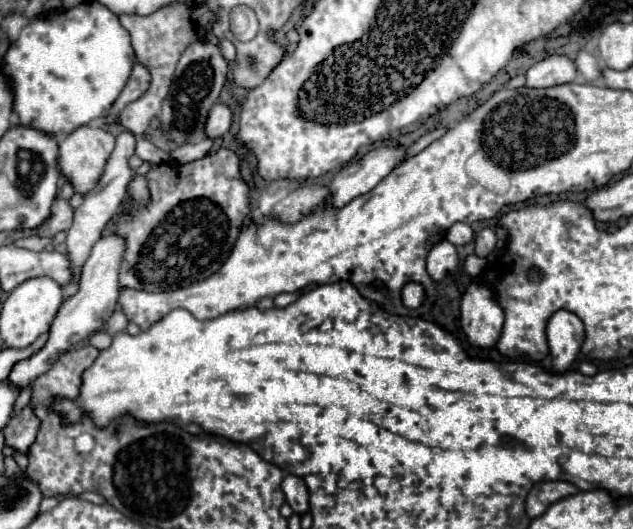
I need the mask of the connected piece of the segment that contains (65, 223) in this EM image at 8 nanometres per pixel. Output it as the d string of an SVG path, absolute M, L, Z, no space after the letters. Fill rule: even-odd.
M56 199L54 205L52 205L52 215L50 215L50 219L42 225L40 235L50 237L50 233L68 231L68 227L72 225L72 213L74 213L74 209L70 207L68 201L64 201L64 199Z

